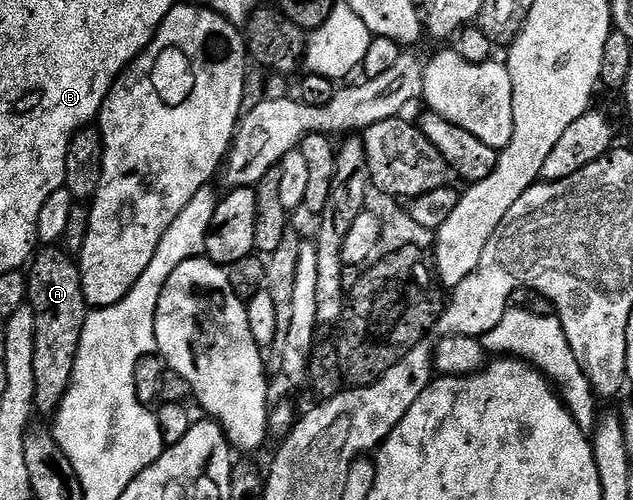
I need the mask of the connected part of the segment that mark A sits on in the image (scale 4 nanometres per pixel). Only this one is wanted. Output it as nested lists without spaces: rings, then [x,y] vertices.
[[[55,245],[42,248],[30,260],[27,280],[27,303],[37,317],[37,337],[33,349],[33,381],[35,382],[35,409],[40,416],[51,417],[58,411],[65,393],[70,389],[74,363],[77,361],[78,347],[81,345],[81,333],[89,314],[87,298],[83,295],[79,264],[66,251]]]

